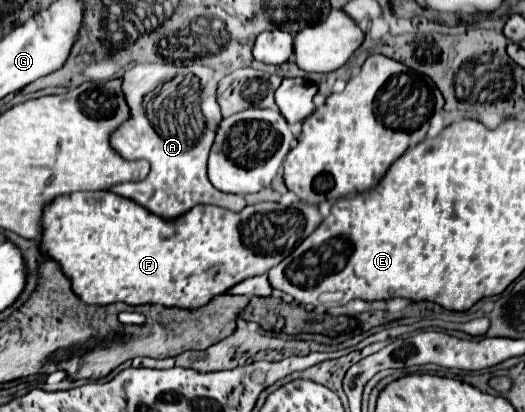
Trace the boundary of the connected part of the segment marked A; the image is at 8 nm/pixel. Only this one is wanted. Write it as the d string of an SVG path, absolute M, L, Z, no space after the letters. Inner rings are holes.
M135 64L123 74L123 92L125 92L125 102L129 104L129 120L109 136L111 148L121 154L125 160L137 160L145 158L151 164L151 172L143 182L127 182L127 184L117 184L109 188L111 192L135 200L137 204L145 206L149 212L173 220L189 212L197 204L215 204L227 210L243 210L245 198L237 194L225 194L213 188L213 184L207 178L207 156L217 132L219 122L223 120L215 90L217 90L217 78L215 72L207 66L199 64L187 64L187 66L163 66L163 64ZM193 98L199 98L199 104L193 106Z

